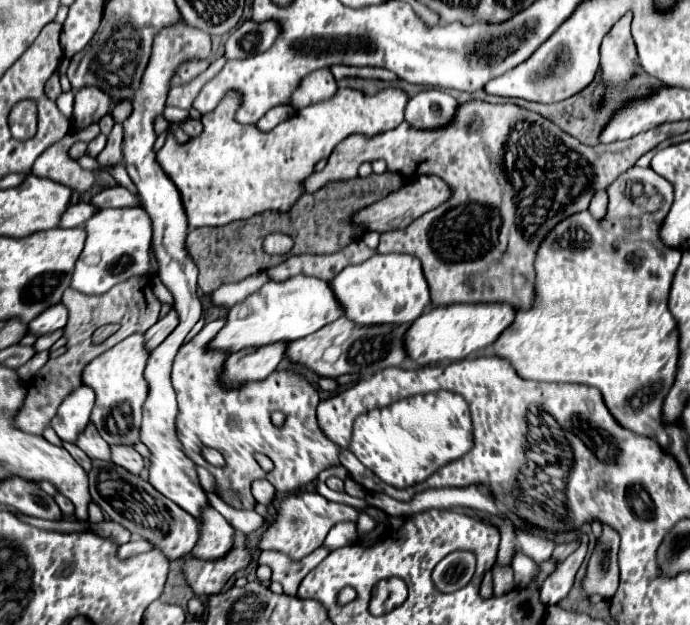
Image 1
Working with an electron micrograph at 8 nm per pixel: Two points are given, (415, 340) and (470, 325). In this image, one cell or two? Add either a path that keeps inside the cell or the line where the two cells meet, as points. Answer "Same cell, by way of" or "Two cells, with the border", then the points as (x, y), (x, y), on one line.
Same cell, by way of (463, 324)

